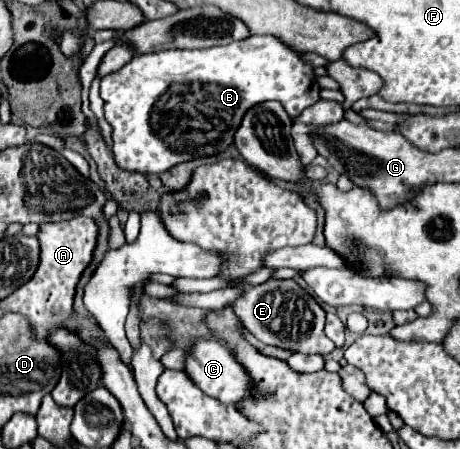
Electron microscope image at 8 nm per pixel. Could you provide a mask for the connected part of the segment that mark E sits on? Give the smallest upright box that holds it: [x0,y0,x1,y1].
[232,279,334,357]

